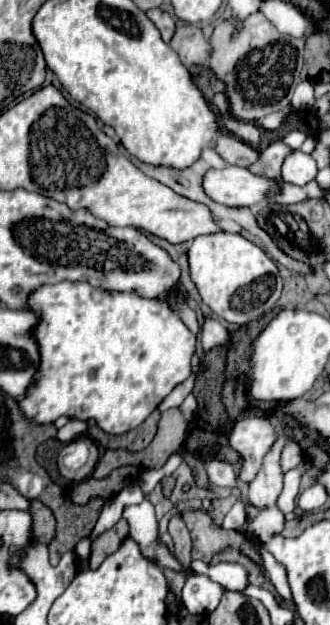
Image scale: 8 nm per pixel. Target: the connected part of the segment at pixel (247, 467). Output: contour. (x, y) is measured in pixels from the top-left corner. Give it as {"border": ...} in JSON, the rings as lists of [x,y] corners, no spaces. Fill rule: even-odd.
{"border":[[[245,417],[235,423],[229,443],[241,455],[242,468],[239,480],[251,483],[261,469],[263,457],[269,453],[271,445],[275,443],[277,433],[269,419],[263,417]]]}

